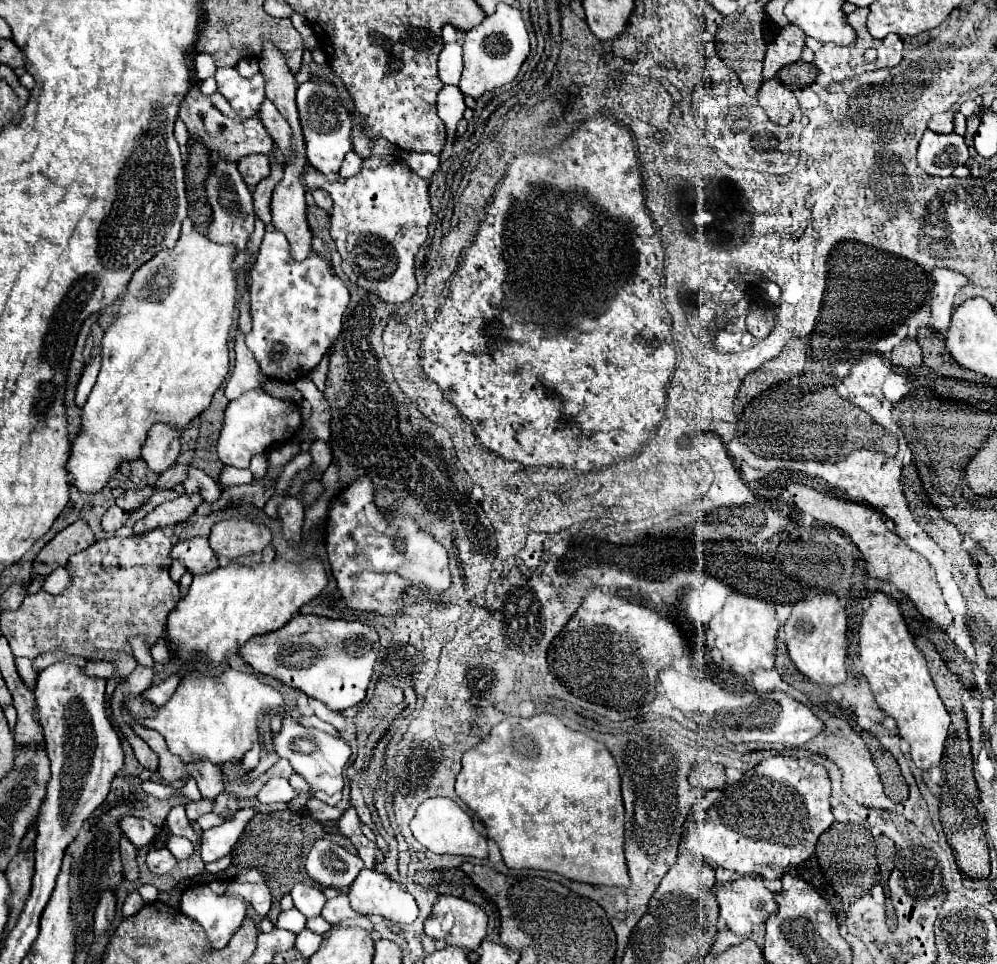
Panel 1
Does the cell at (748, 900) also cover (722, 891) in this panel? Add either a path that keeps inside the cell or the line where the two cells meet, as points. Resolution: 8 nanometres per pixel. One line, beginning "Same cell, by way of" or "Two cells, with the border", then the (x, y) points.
Same cell, by way of (735, 897)

